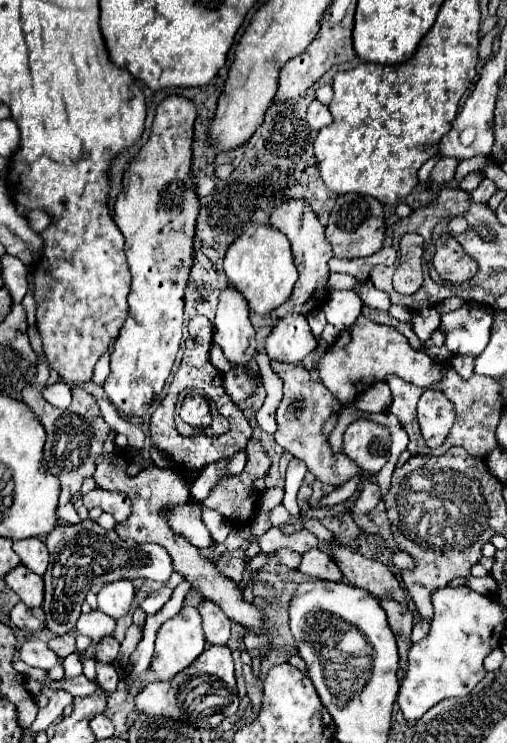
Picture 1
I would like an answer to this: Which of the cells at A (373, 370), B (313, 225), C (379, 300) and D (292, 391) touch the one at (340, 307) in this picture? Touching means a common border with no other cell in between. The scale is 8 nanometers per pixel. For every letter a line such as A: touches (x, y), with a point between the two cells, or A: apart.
A: touches (351, 325)
B: touches (324, 299)
C: touches (359, 295)
D: apart

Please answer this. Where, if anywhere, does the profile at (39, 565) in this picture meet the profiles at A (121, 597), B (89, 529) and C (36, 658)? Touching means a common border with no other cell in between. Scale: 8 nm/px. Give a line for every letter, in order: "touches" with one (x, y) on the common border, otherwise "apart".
A: apart
B: touches (48, 555)
C: apart

